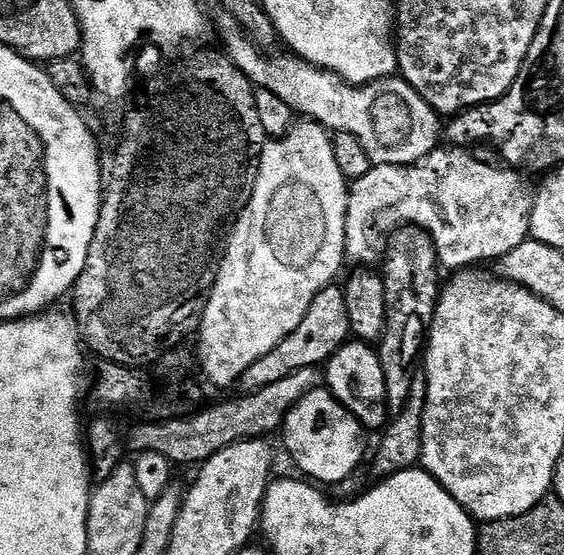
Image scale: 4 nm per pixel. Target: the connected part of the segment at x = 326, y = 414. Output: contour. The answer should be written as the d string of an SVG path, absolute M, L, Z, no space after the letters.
M317 388L303 394L293 404L292 409L284 415L282 425L284 442L288 445L288 450L292 453L293 460L309 474L305 474L309 479L320 484L325 484L324 482L340 482L347 474L355 472L356 465L360 462L360 433L362 433L360 421L327 388Z

